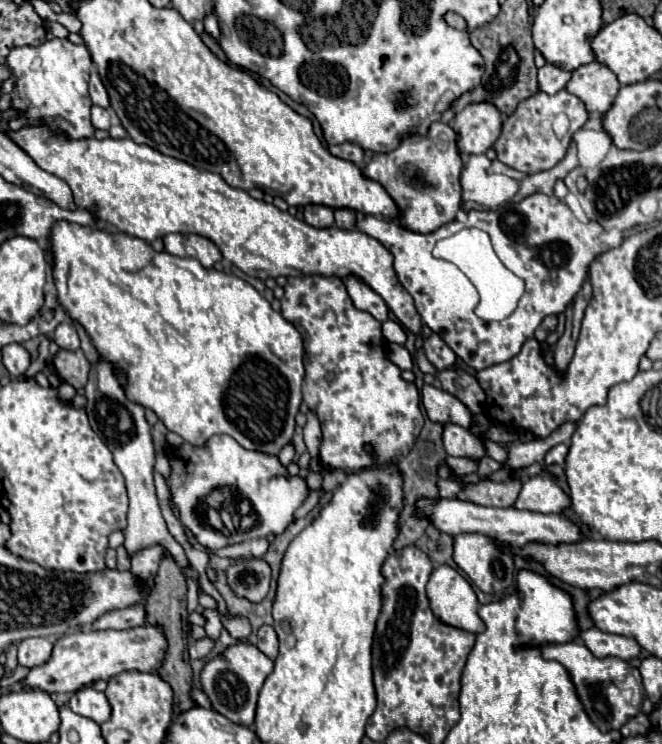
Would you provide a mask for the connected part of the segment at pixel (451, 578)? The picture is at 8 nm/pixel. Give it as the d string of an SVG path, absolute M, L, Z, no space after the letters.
M449 566L435 568L427 584L427 596L441 622L473 634L485 630L485 622L477 614L477 596L471 584L457 570Z

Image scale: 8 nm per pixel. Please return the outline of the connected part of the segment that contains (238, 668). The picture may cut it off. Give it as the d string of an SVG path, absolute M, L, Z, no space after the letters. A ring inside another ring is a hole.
M239 642L231 648L227 648L221 656L209 660L201 672L201 684L205 694L211 698L215 712L223 714L235 724L251 726L255 722L255 708L259 690L265 682L265 678L273 672L273 660L269 660L259 648Z

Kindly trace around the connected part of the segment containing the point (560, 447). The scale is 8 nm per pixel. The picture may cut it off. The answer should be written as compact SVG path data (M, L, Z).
M557 444L553 446L547 456L545 456L545 464L565 464L565 456L567 456L567 446L565 444Z

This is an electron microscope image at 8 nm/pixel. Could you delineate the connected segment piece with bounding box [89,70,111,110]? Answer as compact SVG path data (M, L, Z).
M97 70L91 72L91 80L89 80L89 96L91 96L91 100L93 100L95 106L101 106L101 108L105 108L105 110L111 108L107 90L105 90L105 86L103 86L103 82L101 82Z

